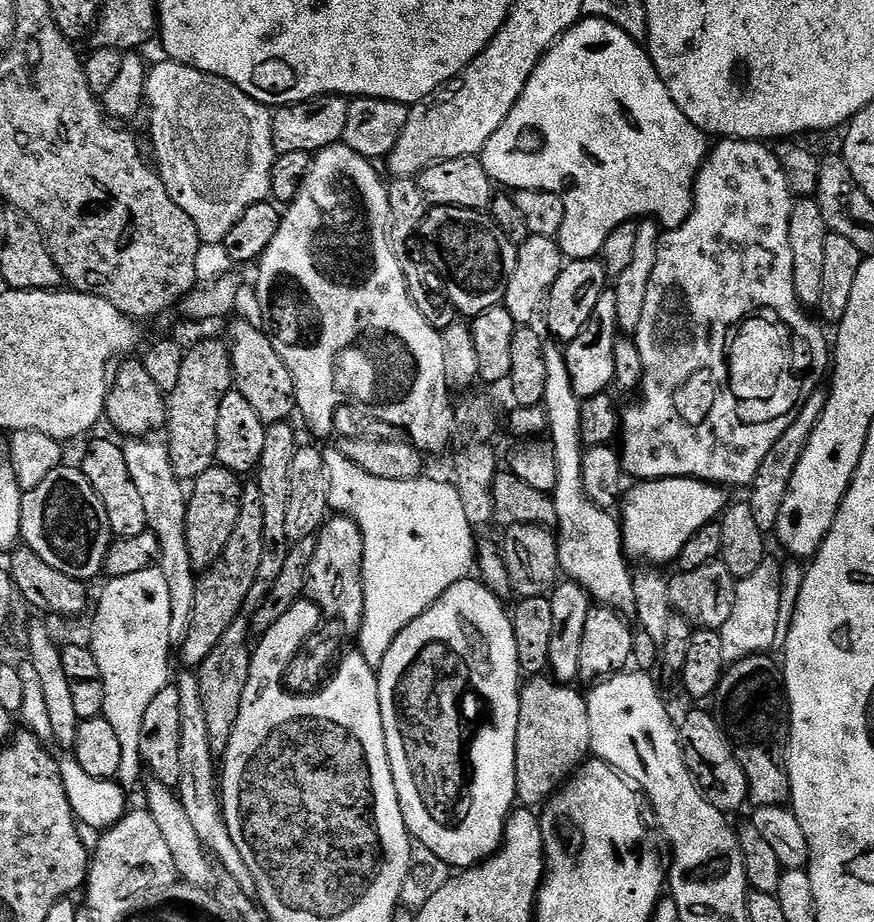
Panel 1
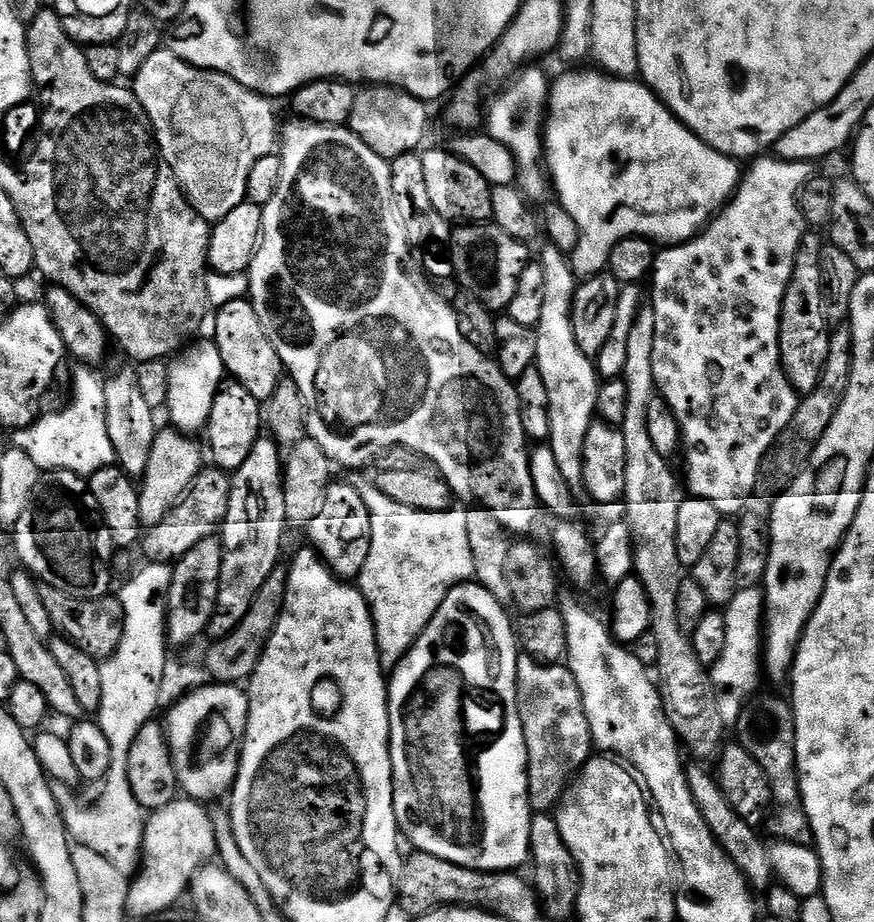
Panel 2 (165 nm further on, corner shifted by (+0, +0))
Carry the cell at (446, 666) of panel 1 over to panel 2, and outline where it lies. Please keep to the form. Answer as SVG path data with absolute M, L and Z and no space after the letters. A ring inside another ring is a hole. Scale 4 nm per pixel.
M465 582L455 585L448 589L446 598L442 602L440 609L434 614L434 618L430 618L430 622L426 626L426 630L422 630L422 634L414 642L414 646L408 651L404 657L398 662L398 666L391 669L388 685L388 717L390 718L390 738L388 745L392 751L392 793L394 794L394 814L396 815L396 827L413 845L411 846L417 852L425 852L426 854L434 854L438 858L442 858L446 862L454 862L463 868L473 868L479 872L510 872L520 870L520 867L530 860L530 822L534 815L532 807L528 804L528 755L526 754L526 742L522 734L522 718L518 714L518 702L516 701L516 661L518 659L518 641L516 638L516 629L514 627L513 617L508 617L509 609L498 602L498 598L494 598L494 594L490 594L475 582Z

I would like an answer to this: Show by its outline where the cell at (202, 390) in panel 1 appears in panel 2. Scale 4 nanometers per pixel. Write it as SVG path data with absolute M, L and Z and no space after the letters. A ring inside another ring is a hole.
M171 426L161 427L154 438L154 446L150 446L150 462L146 462L146 470L139 481L140 501L138 502L138 514L140 523L145 529L158 526L170 510L179 504L185 496L192 483L196 481L197 474L205 467L206 456L195 444L191 435L185 434Z

